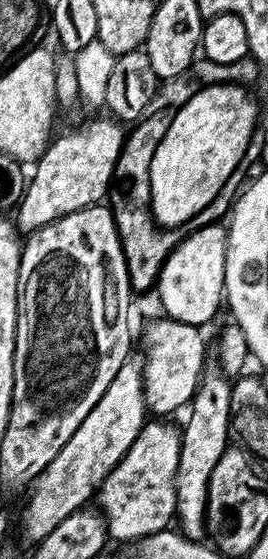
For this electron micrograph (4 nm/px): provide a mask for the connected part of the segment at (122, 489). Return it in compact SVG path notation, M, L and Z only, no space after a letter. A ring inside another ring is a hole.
M152 418L134 438L130 450L110 470L107 478L100 483L98 511L104 517L109 537L115 540L139 542L145 536L158 534L173 523L176 516L176 475L180 453L181 429L172 422Z

